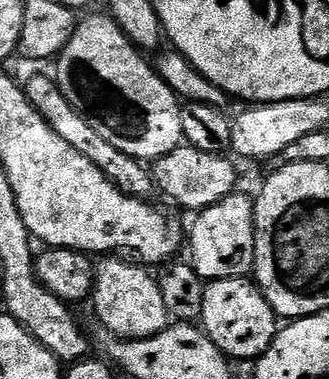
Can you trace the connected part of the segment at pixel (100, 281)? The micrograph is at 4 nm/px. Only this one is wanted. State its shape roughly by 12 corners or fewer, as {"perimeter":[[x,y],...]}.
{"perimeter":[[118,256],[96,270],[107,329],[159,334],[172,319],[147,267]]}

